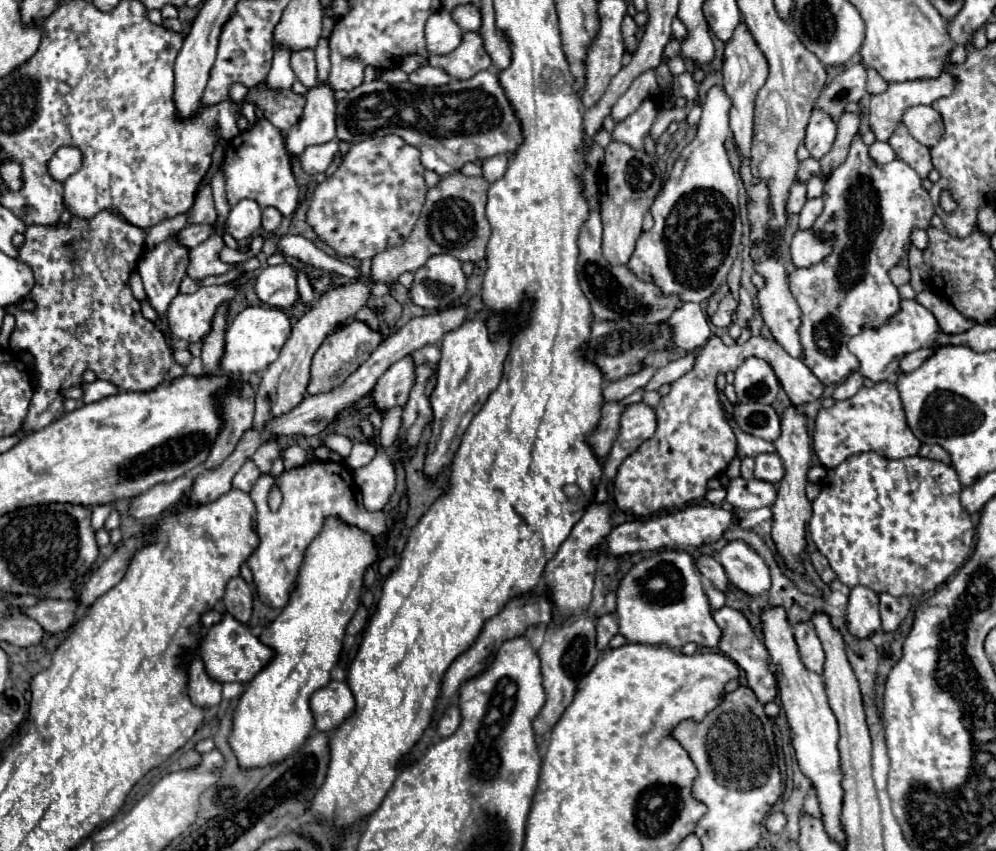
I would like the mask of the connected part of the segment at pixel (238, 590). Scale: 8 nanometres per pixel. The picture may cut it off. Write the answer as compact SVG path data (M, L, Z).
M241 576L229 580L223 602L227 612L233 614L239 622L243 624L249 622L253 612L253 590L247 586L247 582Z

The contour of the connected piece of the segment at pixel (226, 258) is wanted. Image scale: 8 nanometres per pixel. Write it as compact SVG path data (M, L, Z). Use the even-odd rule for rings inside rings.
M227 246L219 252L219 258L221 258L221 262L225 262L225 264L239 264L239 262L245 260L245 256L241 256L239 252L235 252L235 250L227 248Z

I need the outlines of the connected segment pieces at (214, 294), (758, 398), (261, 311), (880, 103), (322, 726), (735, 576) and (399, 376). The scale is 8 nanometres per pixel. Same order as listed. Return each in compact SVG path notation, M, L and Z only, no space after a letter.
M231 284L201 286L195 294L177 294L167 310L167 322L173 338L185 342L201 342L211 328L211 316L221 302L235 296Z
M747 358L737 370L735 370L735 380L733 380L735 392L739 402L761 402L761 404L773 404L777 398L777 392L781 390L781 386L777 388L777 376L773 372L773 368L761 360L761 358Z
M249 306L239 312L225 334L225 354L221 360L221 368L233 376L249 376L251 372L261 372L269 364L273 364L291 336L291 320L281 308L271 306Z
M939 76L937 80L913 80L903 84L889 84L883 94L871 96L869 126L877 140L889 140L895 128L901 124L901 116L907 108L917 104L933 104L937 98L951 94L951 76Z
M331 680L325 688L319 688L311 696L311 712L315 716L315 728L319 732L331 732L345 722L355 710L355 698L347 682Z
M743 540L727 542L719 552L719 562L731 584L751 596L761 596L771 588L771 574L765 560Z
M405 356L387 368L387 372L377 380L371 396L377 400L377 408L383 412L393 406L403 406L413 384L415 362L411 356Z

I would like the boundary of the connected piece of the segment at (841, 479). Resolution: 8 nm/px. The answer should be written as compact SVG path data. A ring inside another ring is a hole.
M865 452L849 456L827 472L829 482L821 484L821 492L813 502L809 536L845 586L865 586L877 594L887 592L897 598L923 596L935 592L971 556L975 528L969 512L959 502L963 486L953 466L923 456L889 460L877 452Z

